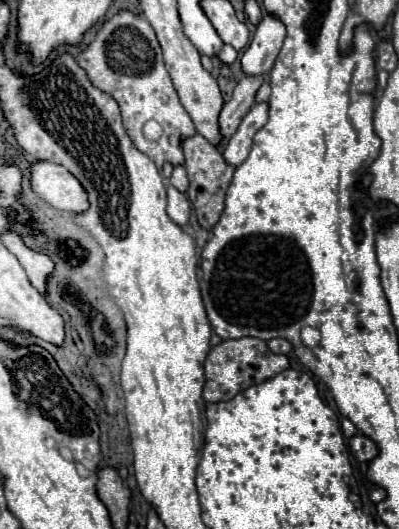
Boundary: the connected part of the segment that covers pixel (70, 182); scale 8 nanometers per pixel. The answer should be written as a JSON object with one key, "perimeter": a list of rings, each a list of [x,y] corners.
{"perimeter":[[[33,161],[29,167],[29,185],[35,195],[55,209],[81,213],[87,209],[87,193],[67,169],[49,161]]]}

